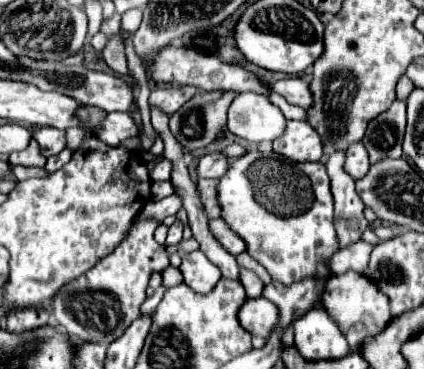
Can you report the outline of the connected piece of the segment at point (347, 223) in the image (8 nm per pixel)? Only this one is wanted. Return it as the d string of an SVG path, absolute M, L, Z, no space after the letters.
M334 151L326 159L326 171L332 181L332 195L336 207L334 225L340 239L340 247L354 243L368 227L368 221L362 215L364 203L354 191L354 179L344 171L344 161L346 161L346 151Z

